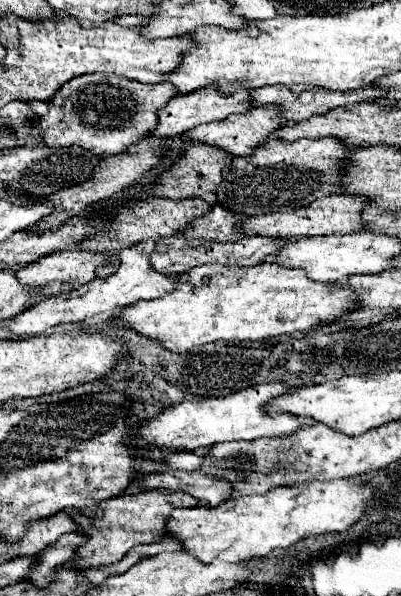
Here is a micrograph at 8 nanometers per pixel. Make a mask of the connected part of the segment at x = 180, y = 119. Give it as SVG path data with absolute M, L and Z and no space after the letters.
M199 89L199 93L187 93L187 97L173 97L165 107L161 107L157 111L157 127L151 133L153 137L161 139L161 137L173 137L173 135L181 135L187 129L193 129L197 125L203 123L211 123L211 121L219 121L223 117L229 117L233 113L243 113L251 109L249 103L249 89L241 89L239 93L233 93L231 97L223 97L219 93L215 93L213 89Z

